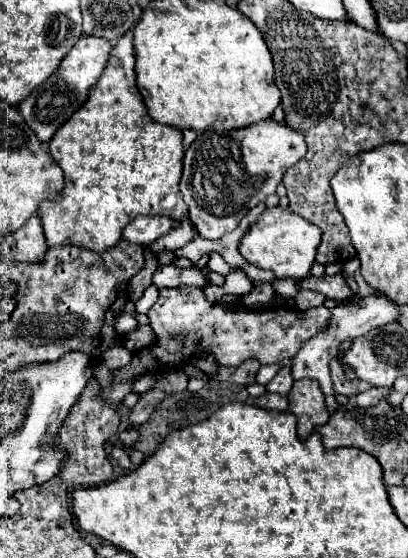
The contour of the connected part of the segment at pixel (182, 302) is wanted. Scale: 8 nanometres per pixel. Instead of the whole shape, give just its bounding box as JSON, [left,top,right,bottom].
[114,286,330,382]

